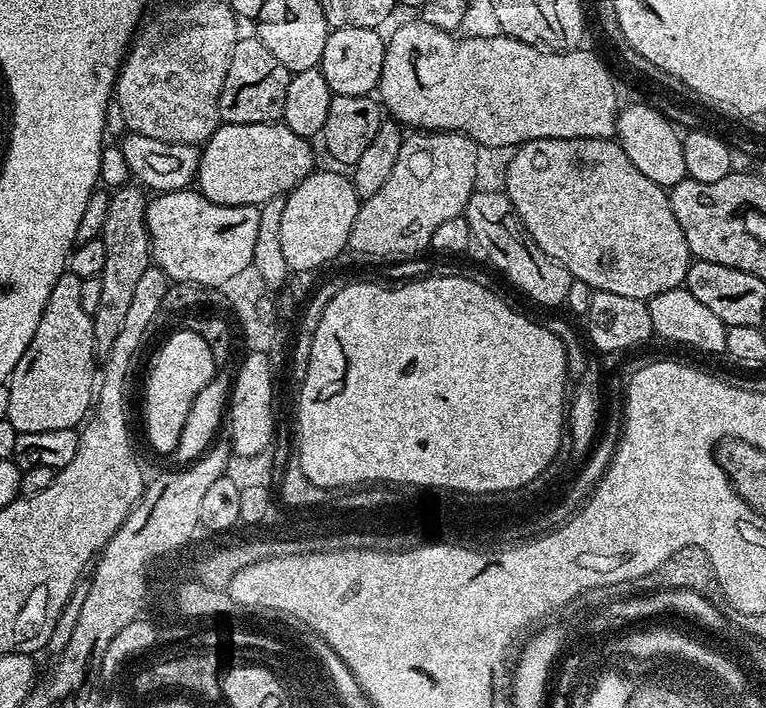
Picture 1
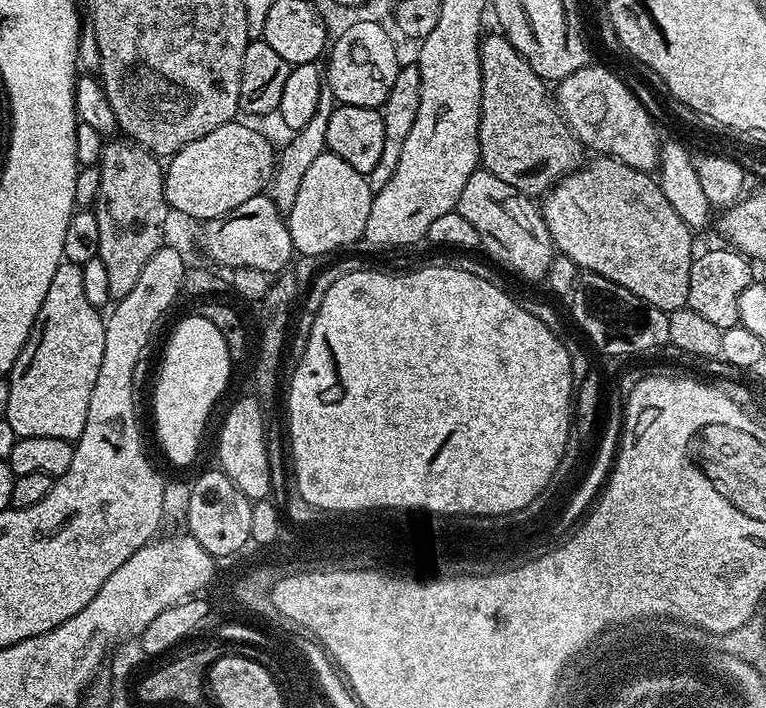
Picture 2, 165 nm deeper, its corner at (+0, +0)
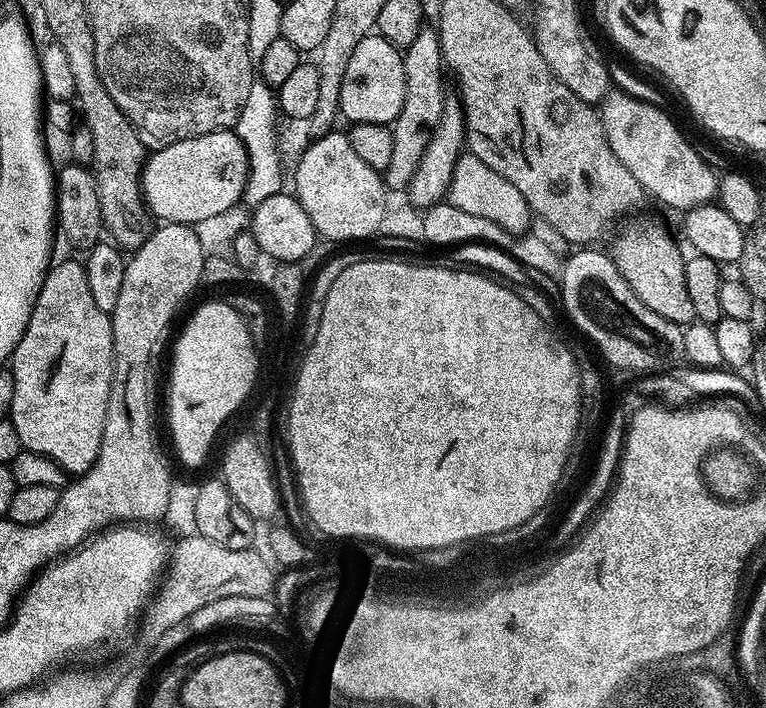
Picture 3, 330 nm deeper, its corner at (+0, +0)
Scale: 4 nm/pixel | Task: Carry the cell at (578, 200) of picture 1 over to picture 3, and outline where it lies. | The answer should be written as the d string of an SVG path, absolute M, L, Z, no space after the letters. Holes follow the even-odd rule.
M640 220L636 224L636 240L620 240L610 248L613 262L618 266L622 278L630 282L630 290L670 322L687 326L696 320L690 293L686 291L684 273L685 253L680 253L676 240L660 224L652 220Z

